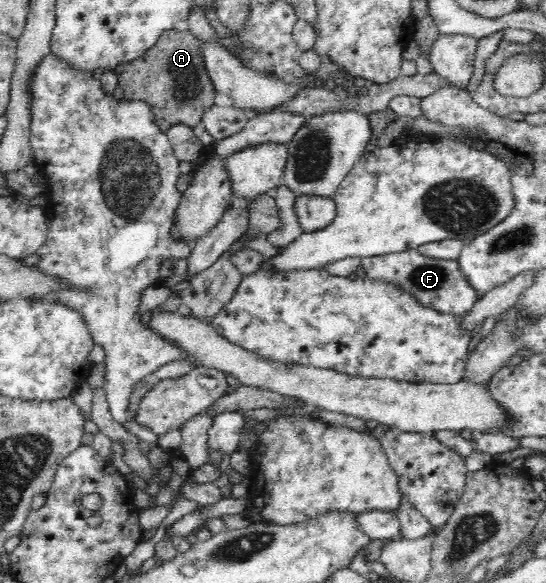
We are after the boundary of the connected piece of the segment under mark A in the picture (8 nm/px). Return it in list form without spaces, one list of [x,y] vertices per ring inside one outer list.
[[[180,26],[163,32],[156,44],[140,58],[115,68],[123,99],[138,100],[148,105],[154,122],[162,132],[172,125],[185,124],[194,128],[203,120],[207,108],[214,105],[216,92],[212,79],[206,70],[203,42],[188,28]]]

